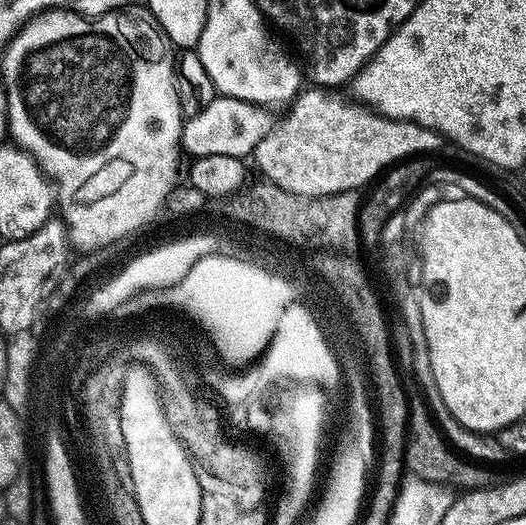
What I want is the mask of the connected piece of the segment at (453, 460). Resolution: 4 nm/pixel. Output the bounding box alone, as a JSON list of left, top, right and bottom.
[404,389,509,490]

